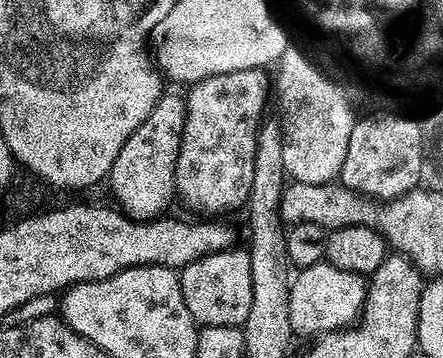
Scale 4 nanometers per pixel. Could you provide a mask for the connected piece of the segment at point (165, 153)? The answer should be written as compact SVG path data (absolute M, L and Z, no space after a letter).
M161 94L159 101L150 109L150 115L130 137L126 145L114 157L112 171L107 182L112 183L115 206L130 219L151 221L159 219L171 205L176 195L176 162L180 148L180 134L184 128L184 99L181 96Z

